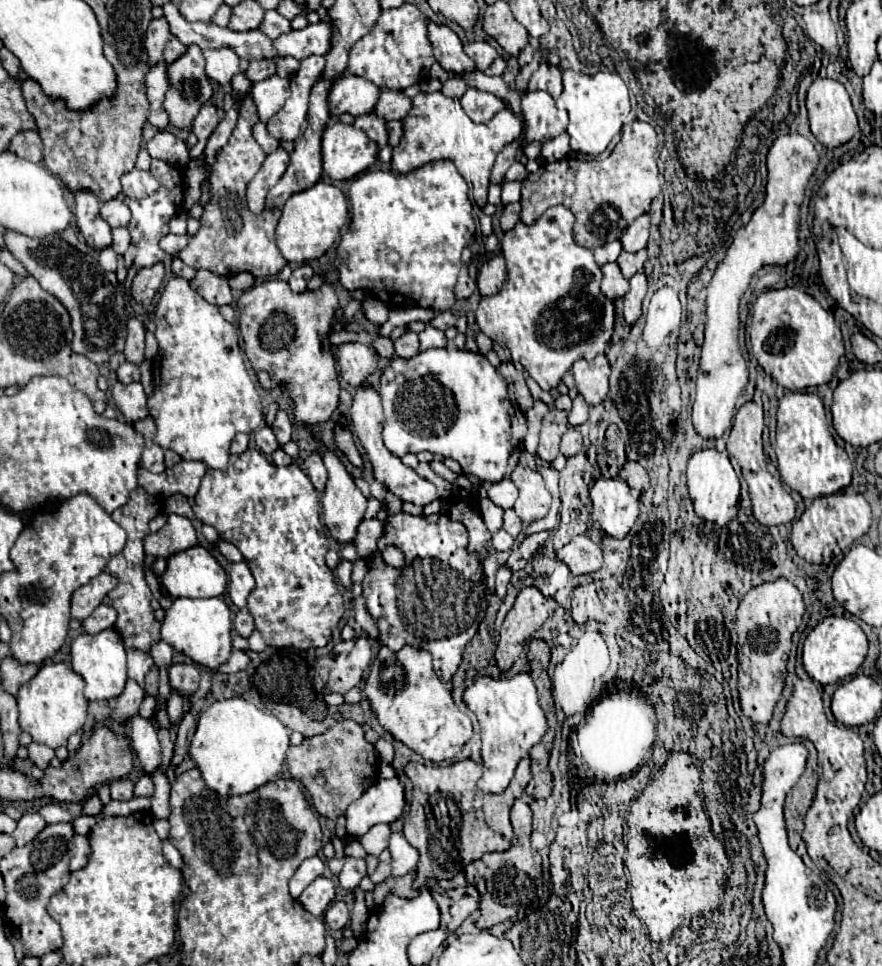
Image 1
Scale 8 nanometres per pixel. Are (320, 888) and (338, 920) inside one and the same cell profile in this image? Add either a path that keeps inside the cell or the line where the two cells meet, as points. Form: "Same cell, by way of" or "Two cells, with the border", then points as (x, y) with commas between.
Two cells, with the border (322, 918), (324, 916), (324, 913), (326, 912), (326, 909), (328, 909), (328, 907), (330, 907), (330, 905), (339, 898)

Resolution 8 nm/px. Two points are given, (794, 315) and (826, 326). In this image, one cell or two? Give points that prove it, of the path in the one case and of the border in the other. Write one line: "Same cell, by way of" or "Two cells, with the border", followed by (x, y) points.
Same cell, by way of (819, 331)

